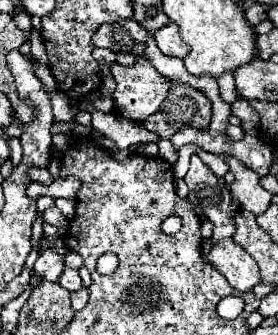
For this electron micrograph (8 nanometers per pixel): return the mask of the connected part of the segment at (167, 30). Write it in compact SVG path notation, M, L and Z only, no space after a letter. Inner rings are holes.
M167 23L159 31L155 31L153 37L157 41L159 51L169 55L169 57L185 57L187 51L189 51L187 45L183 43L183 39L179 35L179 27L175 23Z

